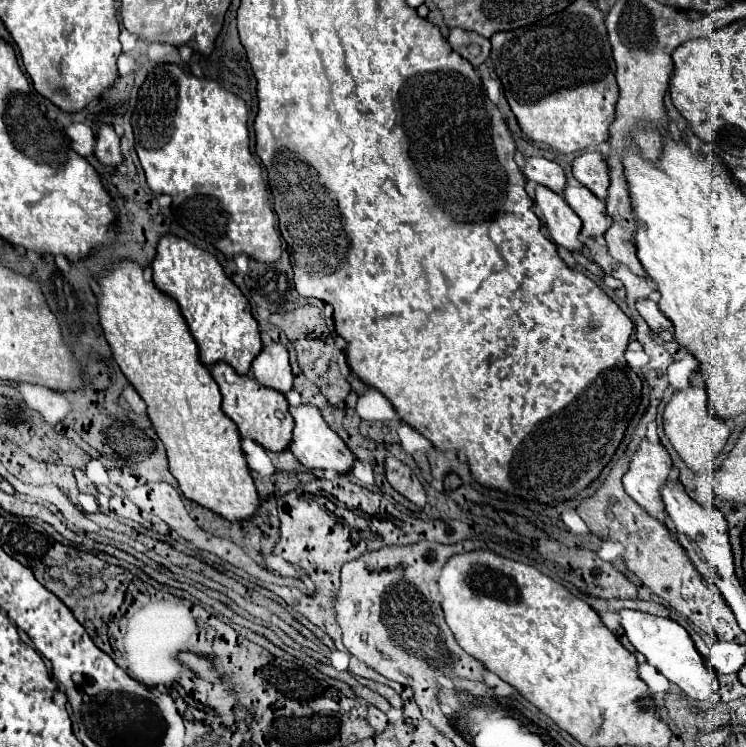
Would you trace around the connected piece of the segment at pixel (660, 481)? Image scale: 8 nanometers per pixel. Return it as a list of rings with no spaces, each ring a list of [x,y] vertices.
[[[644,439],[636,455],[632,457],[628,473],[624,475],[626,493],[666,527],[672,525],[668,521],[660,489],[668,483],[670,471],[672,471],[672,459],[666,453],[666,449],[660,443],[654,445],[648,439]]]

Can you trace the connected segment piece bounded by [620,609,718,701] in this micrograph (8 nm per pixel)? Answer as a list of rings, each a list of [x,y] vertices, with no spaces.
[[[622,609],[620,617],[622,617],[622,627],[624,627],[630,643],[634,645],[634,649],[638,653],[642,653],[646,657],[646,661],[652,667],[656,667],[670,683],[678,685],[690,699],[708,701],[710,695],[718,691],[716,671],[698,653],[690,635],[686,633],[686,629],[682,625],[678,625],[672,619],[662,619],[662,617],[656,617],[650,613],[630,611],[630,609]]]

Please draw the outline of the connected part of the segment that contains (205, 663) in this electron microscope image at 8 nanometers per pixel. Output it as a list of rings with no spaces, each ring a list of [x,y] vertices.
[[[180,653],[180,661],[190,665],[194,673],[202,675],[204,679],[208,681],[218,681],[218,675],[216,675],[216,667],[212,665],[212,661],[204,659],[204,657],[198,657],[198,655],[192,655],[192,653]]]

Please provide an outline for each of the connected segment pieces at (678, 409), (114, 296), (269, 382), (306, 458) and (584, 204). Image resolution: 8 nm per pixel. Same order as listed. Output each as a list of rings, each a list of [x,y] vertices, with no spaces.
[[[688,387],[686,391],[674,393],[672,401],[664,409],[664,433],[692,473],[708,473],[714,457],[726,445],[730,435],[726,421],[712,419],[706,387]]]
[[[122,261],[114,265],[112,271],[106,271],[102,275],[98,285],[102,291],[102,295],[98,297],[100,325],[112,349],[112,357],[146,403],[146,415],[152,421],[156,435],[166,447],[170,473],[176,477],[184,497],[214,511],[230,523],[244,521],[256,515],[260,499],[242,451],[240,431],[236,429],[234,421],[228,419],[220,409],[222,395],[210,375],[210,369],[206,369],[198,359],[196,341],[190,335],[182,313],[178,311],[178,303],[158,291],[154,283],[146,283],[142,277],[142,269],[132,261]]]
[[[272,343],[262,349],[262,353],[252,363],[252,375],[260,385],[288,393],[292,389],[294,375],[288,363],[288,351],[280,343]]]
[[[300,405],[300,407],[290,407],[290,415],[296,421],[294,427],[294,441],[290,445],[290,451],[296,455],[296,459],[306,467],[306,469],[332,469],[338,475],[346,475],[352,467],[356,457],[352,451],[344,445],[344,441],[324,423],[320,411],[312,405]]]
[[[566,187],[564,199],[582,219],[582,235],[598,237],[610,229],[610,217],[606,217],[604,201],[592,195],[592,191],[588,191],[586,187]]]

